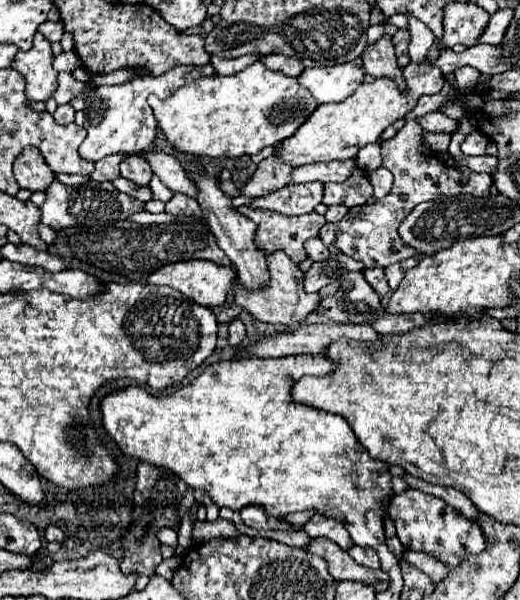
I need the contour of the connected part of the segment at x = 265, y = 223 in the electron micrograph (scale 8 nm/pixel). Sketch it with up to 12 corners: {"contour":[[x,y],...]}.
{"contour":[[241,206],[257,224],[259,250],[283,250],[293,262],[307,258],[303,244],[325,218],[315,212],[283,216]]}

